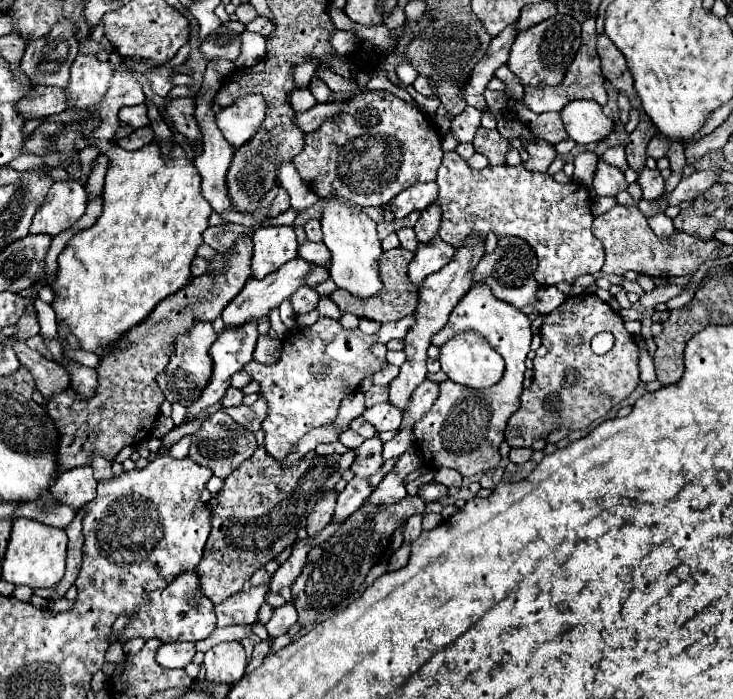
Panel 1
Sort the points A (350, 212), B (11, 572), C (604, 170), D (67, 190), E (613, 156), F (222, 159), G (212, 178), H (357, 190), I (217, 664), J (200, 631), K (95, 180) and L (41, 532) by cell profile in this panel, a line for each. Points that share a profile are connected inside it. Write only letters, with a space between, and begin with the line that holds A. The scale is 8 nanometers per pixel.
A
B L
C
D
E
F G
H
I
J
K

